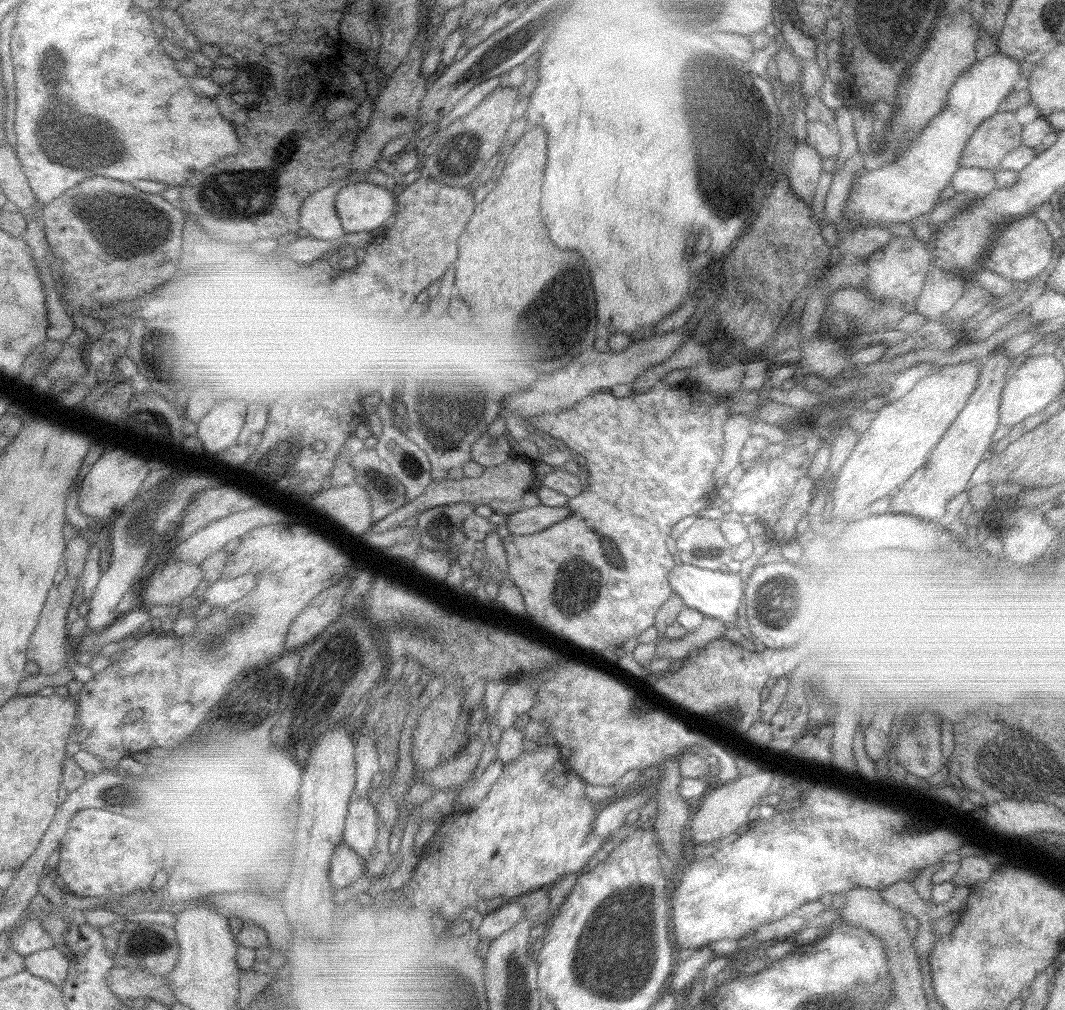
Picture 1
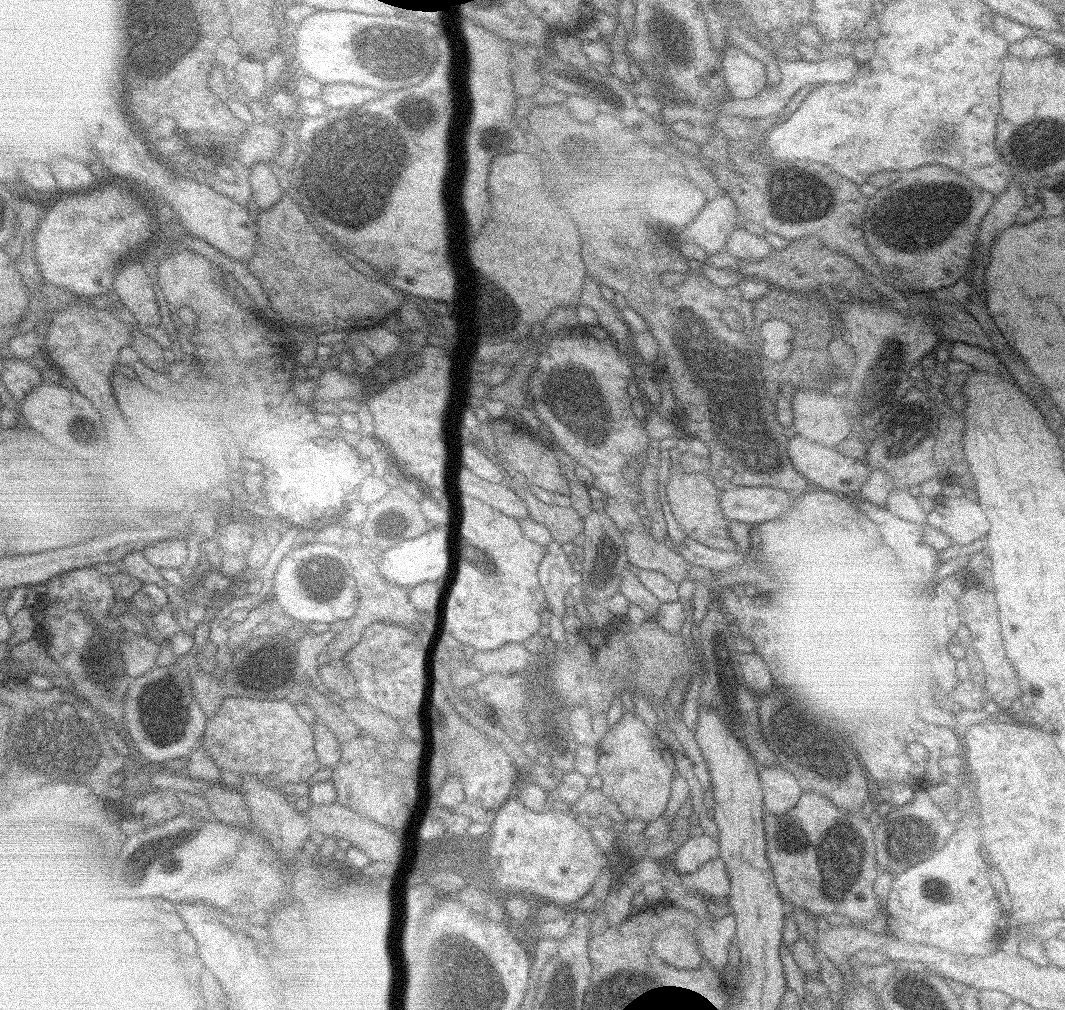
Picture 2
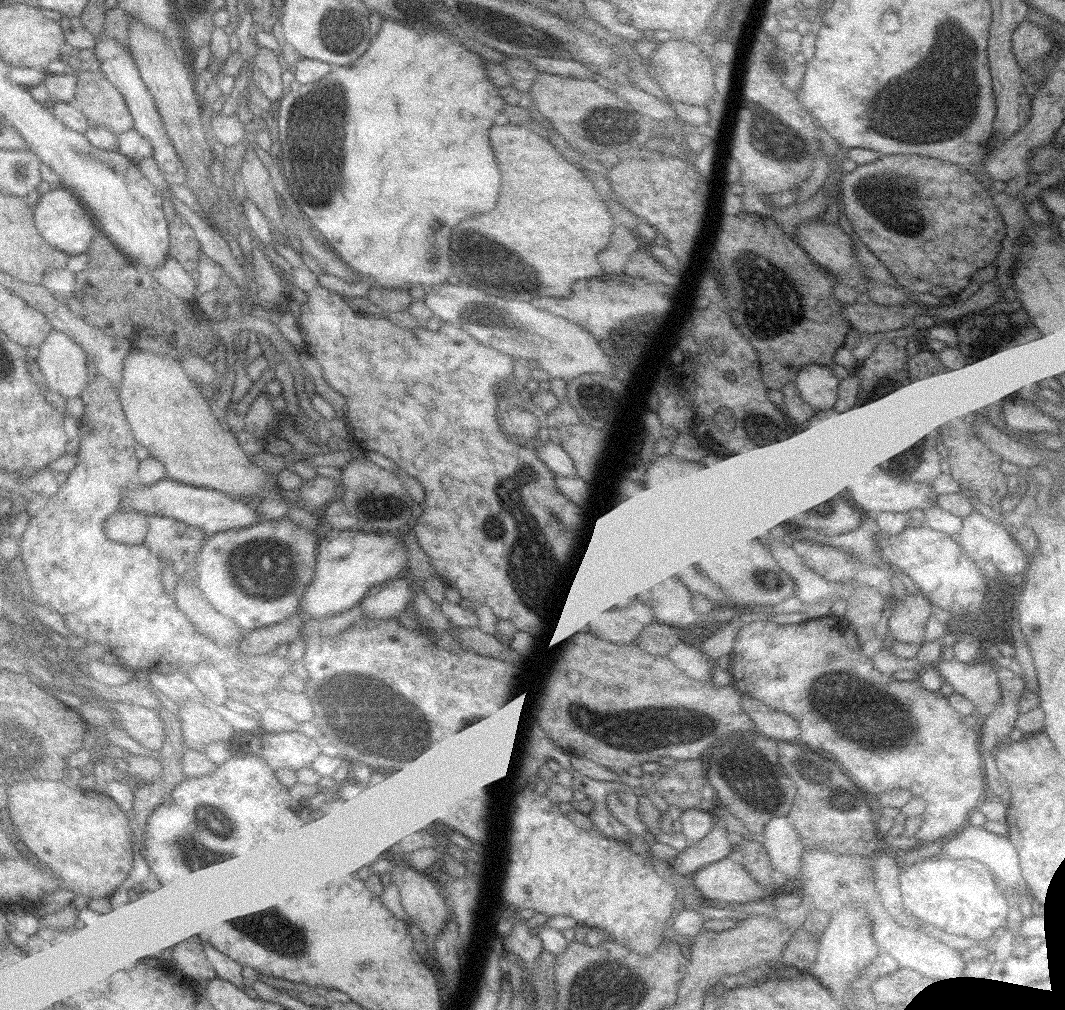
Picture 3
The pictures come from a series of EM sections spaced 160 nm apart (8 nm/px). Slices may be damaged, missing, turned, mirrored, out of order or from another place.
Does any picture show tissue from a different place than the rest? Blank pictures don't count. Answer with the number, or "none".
none

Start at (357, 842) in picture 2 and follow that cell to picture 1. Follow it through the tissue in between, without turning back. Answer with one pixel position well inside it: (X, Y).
(725, 810)

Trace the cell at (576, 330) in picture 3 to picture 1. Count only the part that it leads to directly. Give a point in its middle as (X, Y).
(551, 392)

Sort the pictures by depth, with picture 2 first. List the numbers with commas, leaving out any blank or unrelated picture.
2, 1, 3

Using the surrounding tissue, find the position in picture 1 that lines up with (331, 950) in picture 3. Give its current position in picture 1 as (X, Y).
(805, 867)

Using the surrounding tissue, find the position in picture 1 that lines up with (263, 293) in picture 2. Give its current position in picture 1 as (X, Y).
(819, 284)

